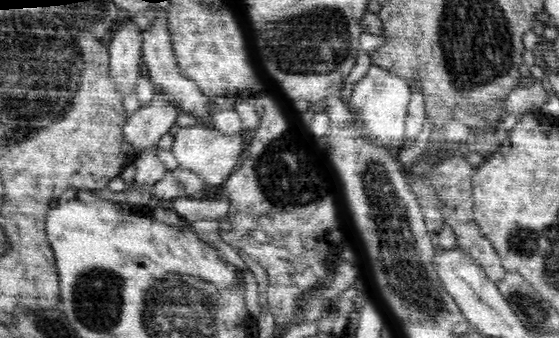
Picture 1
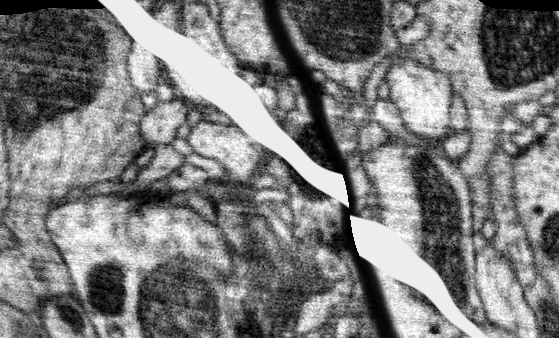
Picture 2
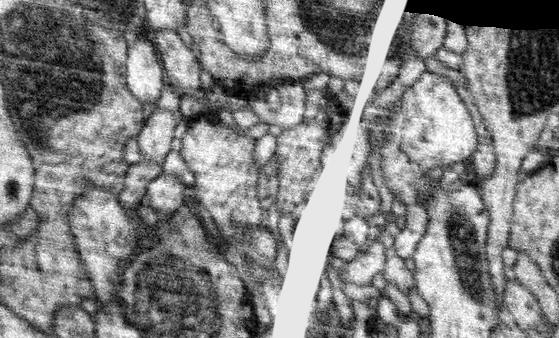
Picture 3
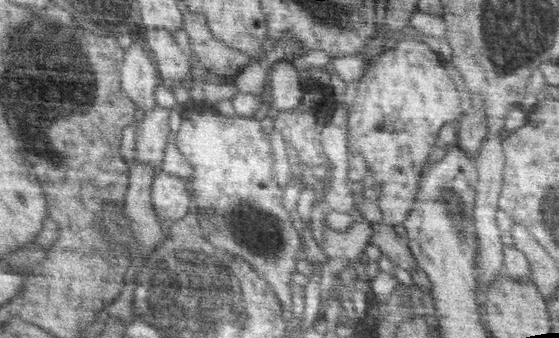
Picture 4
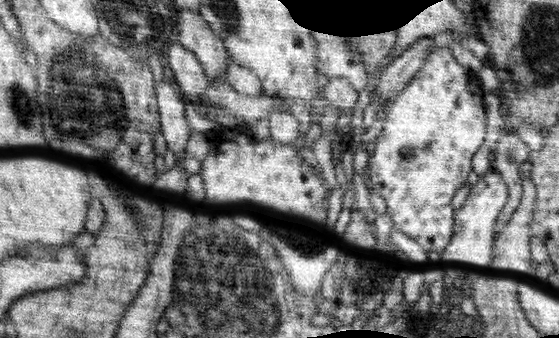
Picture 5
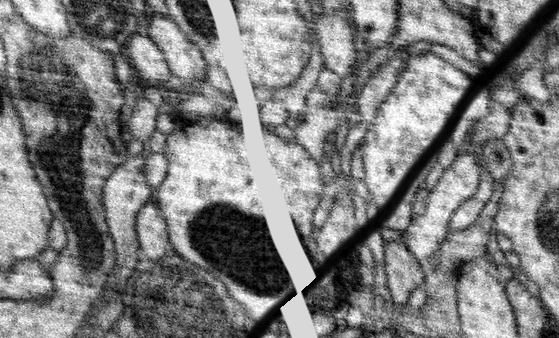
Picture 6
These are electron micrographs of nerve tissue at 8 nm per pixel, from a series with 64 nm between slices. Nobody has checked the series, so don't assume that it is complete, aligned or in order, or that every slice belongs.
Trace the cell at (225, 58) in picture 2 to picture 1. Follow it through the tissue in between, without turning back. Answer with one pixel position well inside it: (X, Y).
(160, 64)

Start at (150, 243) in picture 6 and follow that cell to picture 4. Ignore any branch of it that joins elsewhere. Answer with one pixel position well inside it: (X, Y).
(171, 199)

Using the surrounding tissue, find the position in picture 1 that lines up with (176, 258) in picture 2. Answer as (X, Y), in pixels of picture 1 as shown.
(165, 266)

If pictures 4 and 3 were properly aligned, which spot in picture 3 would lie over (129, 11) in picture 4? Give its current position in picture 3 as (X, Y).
(135, 11)

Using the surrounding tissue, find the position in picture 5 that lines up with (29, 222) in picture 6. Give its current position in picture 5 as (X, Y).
(70, 203)

